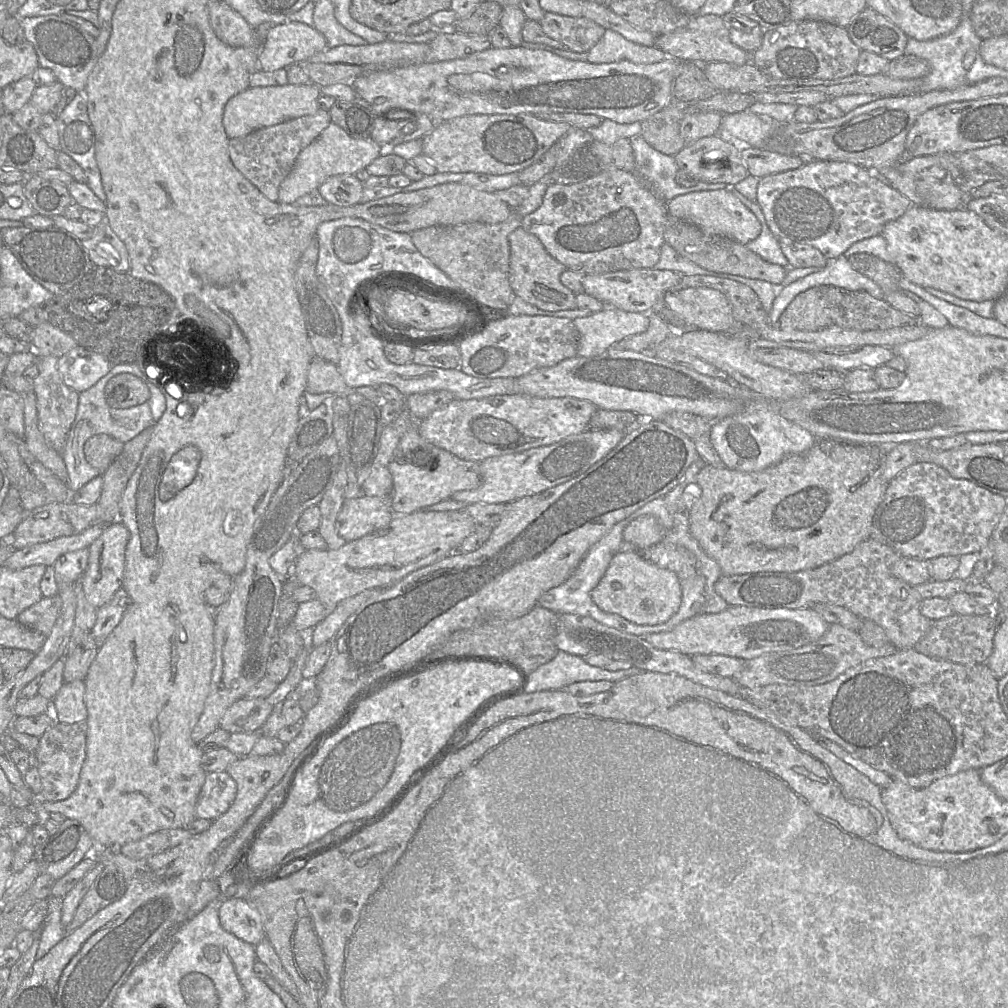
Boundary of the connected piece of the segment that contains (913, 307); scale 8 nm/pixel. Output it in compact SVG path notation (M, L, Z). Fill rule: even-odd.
M867 253L854 254L848 259L855 270L873 280L882 289L884 300L893 308L914 316L921 315L918 304L899 291L899 281L903 275L895 264Z

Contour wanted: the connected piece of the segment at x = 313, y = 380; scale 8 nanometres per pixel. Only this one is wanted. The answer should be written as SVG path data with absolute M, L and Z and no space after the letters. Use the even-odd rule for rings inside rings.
M315 356L310 362L306 391L311 394L343 395L347 385L335 364Z

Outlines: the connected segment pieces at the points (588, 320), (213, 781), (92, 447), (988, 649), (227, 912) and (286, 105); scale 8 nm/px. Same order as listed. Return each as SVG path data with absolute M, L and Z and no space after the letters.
M605 306L588 316L573 319L579 332L578 355L591 357L602 354L623 338L648 329L649 313L628 312Z
M226 771L207 773L195 807L196 819L217 819L229 809L236 792L236 783Z
M96 434L85 442L84 455L87 462L102 475L123 447L124 443L107 434Z
M995 612L985 615L953 614L933 622L929 632L912 648L928 657L963 665L986 663L994 647Z
M223 898L217 904L221 927L254 947L265 939L258 911L244 898Z
M308 84L283 86L249 87L230 98L223 112L223 127L229 139L245 136L260 128L269 127L286 120L315 114L320 108L317 103L320 87Z

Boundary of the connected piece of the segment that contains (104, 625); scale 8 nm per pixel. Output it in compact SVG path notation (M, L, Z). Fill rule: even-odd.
M120 587L108 603L97 609L97 619L91 633L99 648L122 620L129 601L126 590Z

